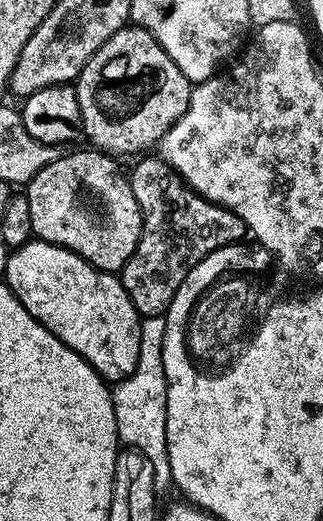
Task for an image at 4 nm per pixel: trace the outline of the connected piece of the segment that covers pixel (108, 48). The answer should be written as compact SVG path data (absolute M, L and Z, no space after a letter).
M134 24L122 26L87 61L73 85L81 108L82 137L112 156L150 151L187 110L193 89L153 35Z

